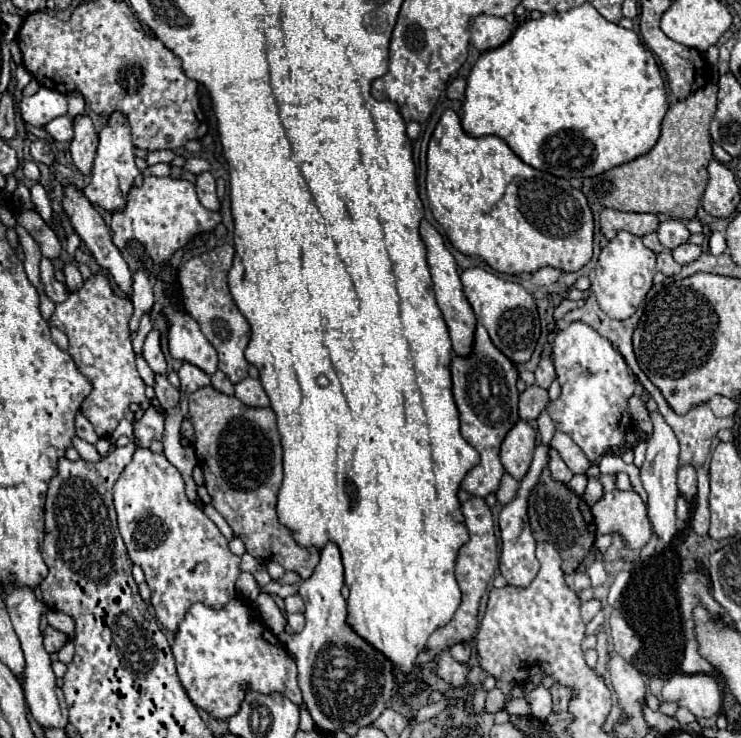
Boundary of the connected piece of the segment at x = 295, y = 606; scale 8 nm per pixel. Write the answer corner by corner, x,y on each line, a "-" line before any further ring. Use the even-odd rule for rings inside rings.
295,594
295,596
285,598
285,610
287,610
287,614
293,614
293,612
305,612
305,606
303,606
301,596

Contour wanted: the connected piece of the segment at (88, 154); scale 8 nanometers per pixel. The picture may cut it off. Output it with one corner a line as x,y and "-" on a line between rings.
87,114
75,116
73,126
75,126
75,136
71,140
69,150
71,150
75,166
83,174
89,174
89,168
93,166
93,156
97,150
97,132
95,132
93,120

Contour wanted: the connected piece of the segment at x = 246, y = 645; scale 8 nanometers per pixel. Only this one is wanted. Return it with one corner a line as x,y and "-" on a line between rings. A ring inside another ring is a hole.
231,600
221,610
195,604
185,614
185,620
175,634
173,656
183,688
195,706
211,712
219,720
237,714
241,696
245,696
243,682
257,688
257,692
281,692
297,706
303,700
293,656
279,638
251,614
253,608
243,600

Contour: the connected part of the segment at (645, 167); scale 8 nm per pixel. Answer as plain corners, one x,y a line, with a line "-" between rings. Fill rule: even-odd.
709,84
699,88
689,100
673,104
663,118
657,144
647,154
595,178
585,178
581,192
589,204
601,204
621,212
651,212
677,220
693,220
709,182
707,166
713,160
709,124
717,110
717,90
717,84

